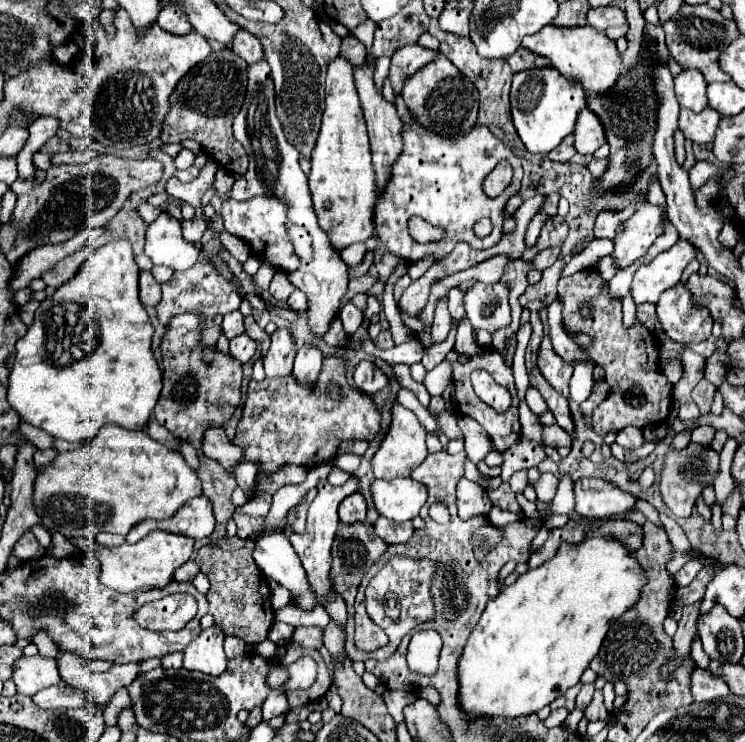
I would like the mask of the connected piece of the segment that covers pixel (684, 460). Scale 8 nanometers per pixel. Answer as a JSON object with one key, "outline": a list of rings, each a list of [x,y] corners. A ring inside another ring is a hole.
{"outline":[[[689,443],[689,447],[683,451],[673,449],[667,453],[667,461],[663,467],[659,489],[661,489],[661,497],[663,497],[665,505],[673,511],[675,517],[689,517],[691,515],[695,501],[703,491],[703,485],[713,481],[717,467],[719,467],[719,455],[713,449],[701,447],[697,443]]]}

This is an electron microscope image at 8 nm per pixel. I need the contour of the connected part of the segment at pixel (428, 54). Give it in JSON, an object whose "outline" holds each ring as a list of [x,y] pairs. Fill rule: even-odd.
{"outline":[[[405,45],[403,49],[397,49],[391,57],[391,73],[389,79],[393,83],[393,91],[401,93],[401,85],[407,77],[411,77],[417,69],[427,65],[437,57],[435,51],[423,49],[419,45]]]}

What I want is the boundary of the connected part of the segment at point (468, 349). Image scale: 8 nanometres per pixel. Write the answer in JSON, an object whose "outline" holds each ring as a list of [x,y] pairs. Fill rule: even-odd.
{"outline":[[[467,319],[457,329],[457,339],[455,339],[453,353],[457,353],[457,355],[471,355],[471,357],[485,353],[483,349],[477,349],[475,339],[473,339],[473,327],[471,327],[471,323]]]}

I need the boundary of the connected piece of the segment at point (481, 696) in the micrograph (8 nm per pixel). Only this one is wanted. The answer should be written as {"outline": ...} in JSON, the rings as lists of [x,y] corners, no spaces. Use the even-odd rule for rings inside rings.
{"outline":[[[591,537],[591,539],[585,539],[581,541],[579,545],[569,545],[565,543],[559,553],[543,563],[541,567],[537,569],[529,569],[527,573],[523,573],[511,587],[505,587],[493,601],[487,603],[479,623],[475,625],[475,629],[471,631],[465,647],[463,647],[463,653],[459,657],[459,709],[463,713],[467,713],[467,719],[469,721],[475,721],[479,717],[497,717],[497,715],[505,715],[505,717],[521,717],[521,715],[531,715],[531,713],[537,713],[539,709],[543,709],[545,705],[549,705],[551,701],[555,701],[557,697],[561,697],[569,687],[577,685],[579,683],[579,677],[581,673],[589,667],[589,663],[593,661],[593,657],[599,653],[599,647],[605,639],[605,633],[611,625],[613,619],[621,617],[637,599],[639,599],[639,591],[641,587],[645,585],[645,575],[643,575],[643,569],[639,567],[639,563],[631,557],[629,549],[625,549],[615,537]]]}

